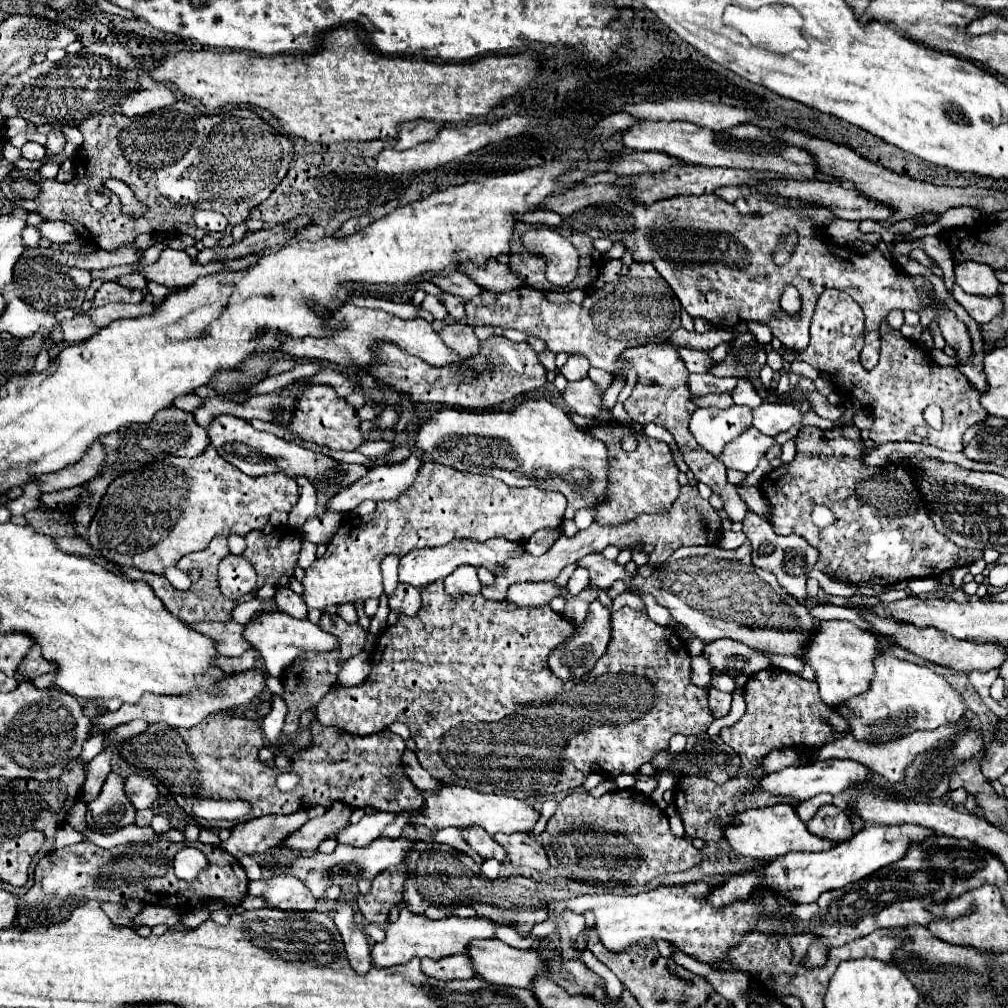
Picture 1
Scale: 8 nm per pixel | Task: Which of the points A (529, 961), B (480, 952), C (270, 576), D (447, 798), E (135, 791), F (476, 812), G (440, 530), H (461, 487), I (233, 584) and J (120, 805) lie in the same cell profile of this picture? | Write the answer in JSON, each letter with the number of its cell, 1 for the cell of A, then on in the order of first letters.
{"A":1,"B":1,"C":2,"D":3,"E":4,"F":3,"G":5,"H":5,"I":6,"J":7}

